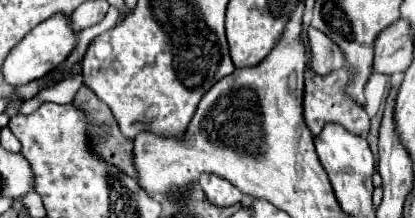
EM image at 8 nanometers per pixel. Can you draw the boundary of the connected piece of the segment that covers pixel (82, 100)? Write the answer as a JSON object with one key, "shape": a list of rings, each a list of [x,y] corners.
{"shape":[[[87,86],[79,88],[73,104],[87,112],[89,138],[93,150],[103,160],[109,160],[131,178],[137,178],[137,170],[133,168],[133,140],[125,140],[117,120],[113,120],[109,106],[97,100],[97,96]]]}

